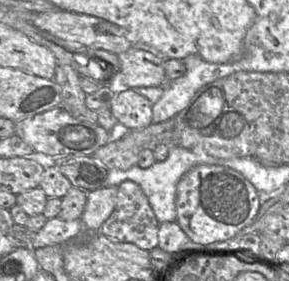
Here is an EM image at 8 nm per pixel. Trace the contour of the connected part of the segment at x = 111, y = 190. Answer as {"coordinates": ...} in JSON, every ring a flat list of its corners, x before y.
{"coordinates":[[103,187,87,194,87,202,80,220,88,232,99,232,115,207,117,187]]}

